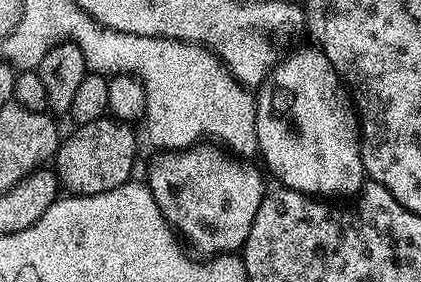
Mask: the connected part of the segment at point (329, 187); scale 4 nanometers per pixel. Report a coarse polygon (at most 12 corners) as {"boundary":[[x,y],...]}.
{"boundary":[[320,48],[260,87],[259,158],[286,190],[367,181],[361,128]]}

